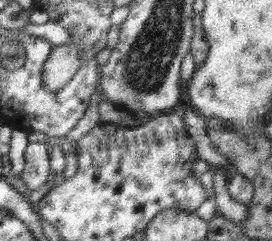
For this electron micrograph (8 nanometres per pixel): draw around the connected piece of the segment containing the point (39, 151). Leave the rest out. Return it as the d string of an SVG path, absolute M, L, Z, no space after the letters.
M29 143L24 154L26 164L21 178L29 190L38 189L46 184L51 174L48 147L43 143Z

